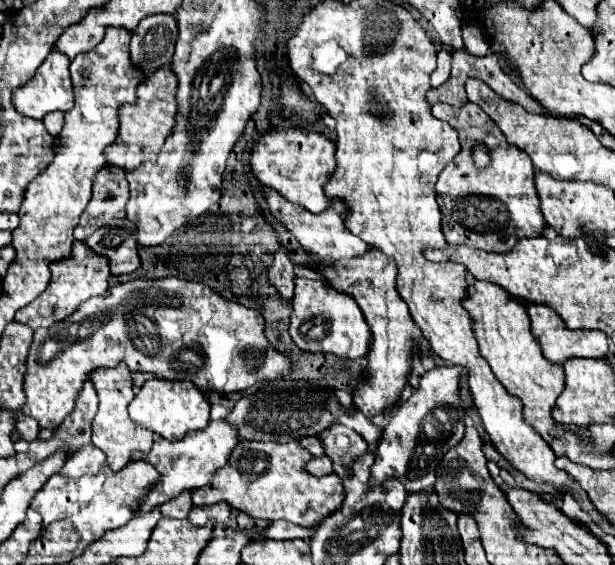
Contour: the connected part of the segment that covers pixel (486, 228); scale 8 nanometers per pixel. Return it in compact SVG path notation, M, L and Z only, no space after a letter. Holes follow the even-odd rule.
M436 103L432 105L432 115L438 119L448 121L462 139L462 165L446 165L436 181L436 195L440 211L442 211L442 231L450 245L468 245L482 251L492 253L508 253L520 239L528 237L542 237L546 229L546 221L542 217L540 209L540 197L534 185L534 165L528 159L528 153L522 149L516 149L514 145L508 145L504 133L498 129L498 125L474 103L466 103L462 107L452 107L448 103ZM484 141L492 153L492 165L488 169L476 169L472 163L472 147L474 143Z

